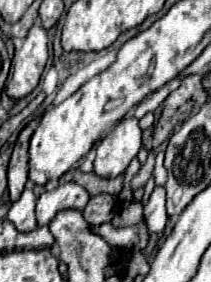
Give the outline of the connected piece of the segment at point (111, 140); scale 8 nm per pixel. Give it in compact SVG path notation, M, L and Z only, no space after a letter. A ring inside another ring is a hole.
M128 115L108 131L100 145L96 145L94 173L104 179L122 175L140 149L142 131L138 127L138 119Z

